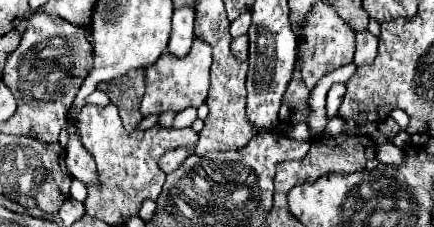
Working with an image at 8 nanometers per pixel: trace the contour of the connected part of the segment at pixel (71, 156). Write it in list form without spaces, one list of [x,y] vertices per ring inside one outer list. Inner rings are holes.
[[[69,128],[69,142],[65,148],[67,148],[65,164],[67,164],[67,170],[73,174],[73,178],[81,180],[85,186],[99,186],[95,162],[93,162],[91,154],[87,154],[83,144],[79,142],[75,128]]]

